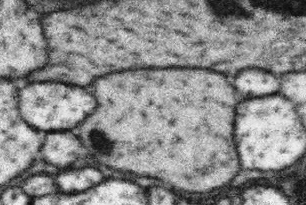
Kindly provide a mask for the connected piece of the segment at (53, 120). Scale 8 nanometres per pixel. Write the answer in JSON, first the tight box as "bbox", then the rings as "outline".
{"bbox":[19,83,95,131],"outline":[[[33,83],[19,91],[19,113],[23,121],[37,131],[65,131],[77,127],[95,111],[95,107],[95,99],[79,87],[67,87],[59,83]]]}

